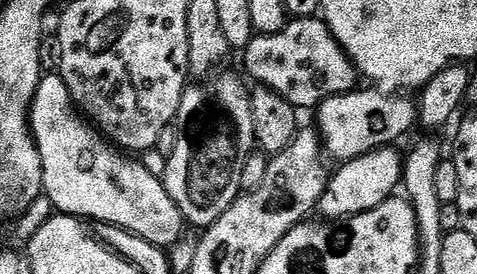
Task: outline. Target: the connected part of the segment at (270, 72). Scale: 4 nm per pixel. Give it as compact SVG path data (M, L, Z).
M319 16L297 17L289 20L287 27L274 35L253 36L252 42L248 44L247 49L243 50L242 57L244 57L245 67L248 68L247 76L249 78L252 76L256 85L265 85L267 89L273 89L297 111L315 110L326 98L351 93L358 85L356 66L348 58L338 39L334 39L330 27Z

